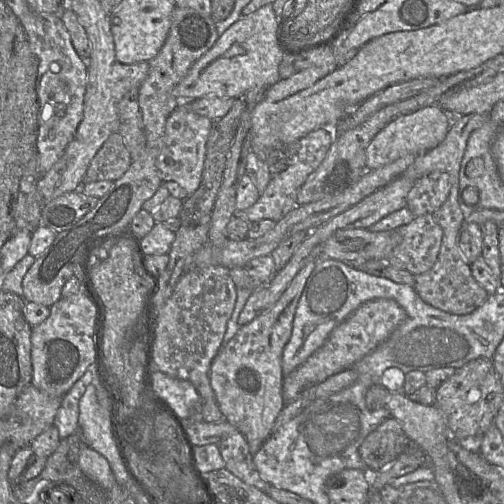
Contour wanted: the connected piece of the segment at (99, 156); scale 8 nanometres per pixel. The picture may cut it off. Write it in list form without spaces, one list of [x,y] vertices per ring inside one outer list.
[[[112,133],[92,158],[82,184],[104,180],[113,182],[123,176],[131,162],[121,135]]]

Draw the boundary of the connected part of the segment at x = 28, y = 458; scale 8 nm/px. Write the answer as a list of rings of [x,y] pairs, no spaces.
[[[29,446],[18,449],[12,457],[8,481],[12,488],[37,477],[45,466],[46,458],[37,456]]]

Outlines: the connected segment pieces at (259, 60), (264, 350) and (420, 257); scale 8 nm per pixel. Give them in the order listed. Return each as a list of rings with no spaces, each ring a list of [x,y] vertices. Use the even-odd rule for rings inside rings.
[[[272,4],[241,17],[194,62],[183,79],[173,88],[172,95],[180,102],[192,102],[204,96],[236,99],[243,98],[251,89],[269,88],[277,83],[280,80],[279,65],[283,59],[283,53],[275,39],[277,20]]]
[[[316,259],[310,260],[272,307],[241,326],[237,334],[222,346],[210,367],[210,384],[223,418],[245,436],[252,455],[273,433],[275,420],[285,406],[282,353],[291,337],[295,311],[315,264]]]
[[[432,215],[415,217],[408,225],[390,231],[397,231],[402,241],[387,258],[388,265],[413,275],[426,273],[434,266],[440,253],[443,230]]]

